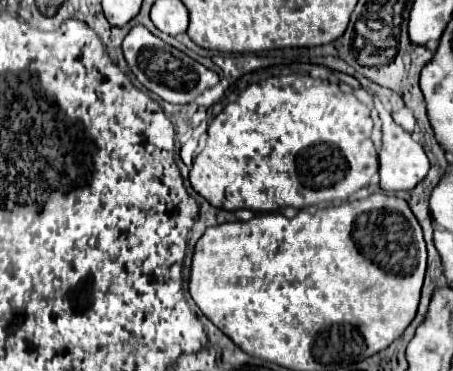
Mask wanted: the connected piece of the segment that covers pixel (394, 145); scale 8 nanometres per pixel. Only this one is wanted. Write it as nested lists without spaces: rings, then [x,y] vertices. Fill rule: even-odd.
[[[375,100],[375,108],[379,110],[379,116],[383,120],[383,148],[379,152],[379,174],[381,174],[381,188],[385,192],[397,192],[397,190],[413,190],[429,172],[429,158],[425,156],[419,142],[413,140],[413,136],[403,130],[399,124],[393,122],[391,114],[383,108],[379,100]]]

